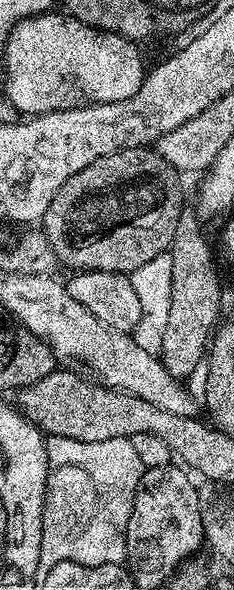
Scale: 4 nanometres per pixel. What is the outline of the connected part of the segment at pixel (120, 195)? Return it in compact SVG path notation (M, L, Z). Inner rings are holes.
M137 146L112 152L76 172L76 176L58 189L56 196L52 196L52 204L48 204L40 229L63 267L71 266L74 272L95 270L128 276L136 268L148 264L148 260L167 253L173 246L179 233L178 221L182 218L182 186L178 178L179 171L173 170L157 149Z

